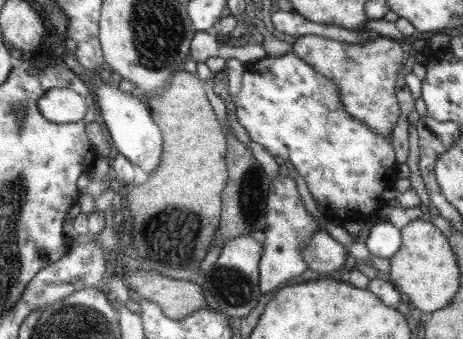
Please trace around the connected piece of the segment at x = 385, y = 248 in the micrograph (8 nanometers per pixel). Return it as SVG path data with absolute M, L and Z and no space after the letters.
M377 221L371 226L365 243L373 255L390 259L401 249L402 235L391 222Z

